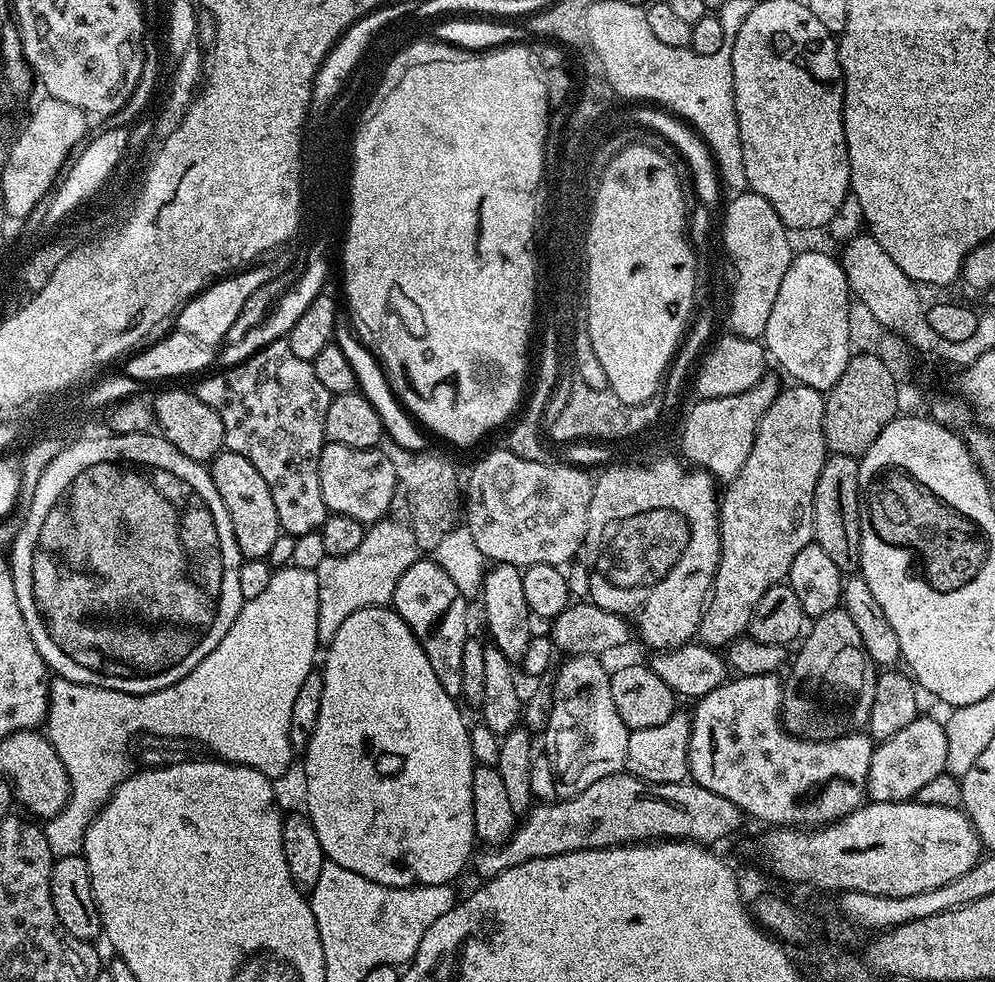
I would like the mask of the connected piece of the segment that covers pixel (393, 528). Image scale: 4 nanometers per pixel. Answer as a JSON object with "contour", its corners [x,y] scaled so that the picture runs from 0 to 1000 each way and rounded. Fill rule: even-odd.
{"contour":[[[379,531],[366,544],[360,559],[350,565],[326,566],[318,577],[321,597],[320,654],[329,658],[339,646],[341,637],[360,620],[385,618],[393,614],[400,589],[420,569],[417,548],[411,537]]]}

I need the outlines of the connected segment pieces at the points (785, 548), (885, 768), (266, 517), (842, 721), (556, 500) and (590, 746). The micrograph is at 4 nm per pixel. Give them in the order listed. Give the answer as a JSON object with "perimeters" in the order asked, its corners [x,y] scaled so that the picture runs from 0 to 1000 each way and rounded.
{"perimeters":[[[[797,390],[796,395],[789,394],[778,405],[778,409],[774,409],[774,413],[770,418],[770,422],[764,428],[764,433],[760,439],[758,446],[758,454],[754,458],[754,466],[750,466],[750,470],[746,475],[746,479],[731,494],[732,497],[727,498],[726,508],[723,510],[724,515],[724,571],[720,577],[720,588],[716,591],[716,602],[712,604],[712,609],[708,617],[708,623],[704,627],[704,638],[702,641],[702,652],[705,656],[710,656],[714,660],[721,662],[727,661],[732,655],[747,648],[752,643],[752,634],[758,625],[758,617],[762,613],[762,609],[766,609],[766,605],[770,605],[770,601],[774,601],[774,597],[791,592],[792,581],[798,572],[798,568],[802,565],[802,560],[806,560],[806,556],[817,553],[820,541],[818,540],[818,499],[822,495],[822,487],[826,483],[826,475],[830,467],[830,453],[828,450],[828,403],[822,397],[812,395],[809,391]]],[[[922,728],[911,743],[903,743],[893,754],[879,759],[872,785],[871,810],[882,819],[907,819],[916,816],[931,800],[951,785],[951,747],[948,736]]],[[[222,458],[211,469],[211,492],[219,499],[231,523],[242,567],[245,570],[264,570],[272,567],[273,557],[283,549],[279,519],[275,519],[271,495],[267,495],[263,483],[255,479],[255,470],[251,470],[251,466],[243,466],[243,462],[238,460]]],[[[845,617],[819,628],[800,662],[800,669],[797,672],[795,669],[794,672],[796,685],[792,692],[790,688],[790,696],[787,698],[786,732],[789,740],[805,754],[837,754],[854,745],[865,744],[874,731],[874,719],[878,719],[882,680],[870,666],[866,650],[854,630],[854,625],[850,625],[850,621]]],[[[504,458],[486,464],[474,477],[468,489],[468,537],[475,545],[476,553],[486,565],[487,571],[498,574],[517,574],[522,579],[534,574],[558,574],[567,576],[574,567],[588,557],[591,550],[591,529],[593,527],[593,507],[595,506],[596,486],[587,488],[574,475],[574,471],[529,470],[516,460]]],[[[576,668],[559,684],[559,700],[556,701],[557,723],[553,727],[551,741],[545,746],[545,754],[551,757],[550,769],[559,785],[559,810],[563,813],[580,811],[589,800],[597,800],[601,792],[609,792],[618,786],[628,785],[629,756],[632,741],[621,731],[617,723],[617,707],[613,707],[613,684],[603,677],[598,668]]]]}

